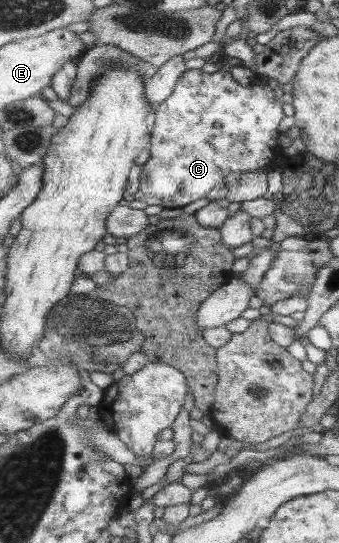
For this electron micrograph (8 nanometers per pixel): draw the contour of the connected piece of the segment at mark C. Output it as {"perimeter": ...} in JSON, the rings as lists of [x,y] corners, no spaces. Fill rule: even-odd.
{"perimeter":[[[221,68],[213,74],[205,74],[203,70],[187,70],[179,80],[173,95],[165,102],[156,107],[156,120],[157,126],[152,134],[152,144],[150,149],[150,158],[143,164],[143,173],[141,173],[141,188],[140,191],[134,195],[137,200],[145,201],[147,204],[157,204],[164,208],[182,208],[199,200],[199,198],[205,198],[213,188],[217,188],[225,180],[225,176],[229,176],[233,173],[245,173],[257,170],[262,170],[265,166],[273,164],[273,160],[277,160],[277,154],[282,151],[282,148],[277,144],[279,142],[279,134],[282,133],[281,121],[286,120],[285,112],[283,112],[282,100],[275,98],[275,92],[268,86],[256,86],[245,87],[234,78],[231,72],[231,68]]]}

